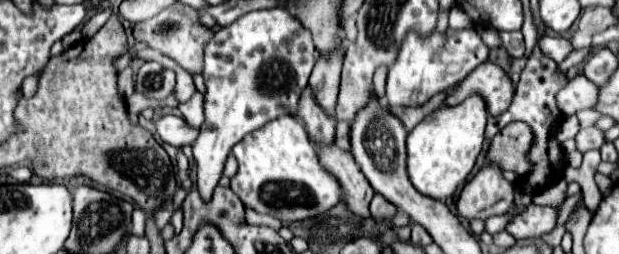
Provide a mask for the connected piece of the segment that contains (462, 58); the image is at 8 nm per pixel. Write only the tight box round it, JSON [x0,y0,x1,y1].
[387,28,489,106]

